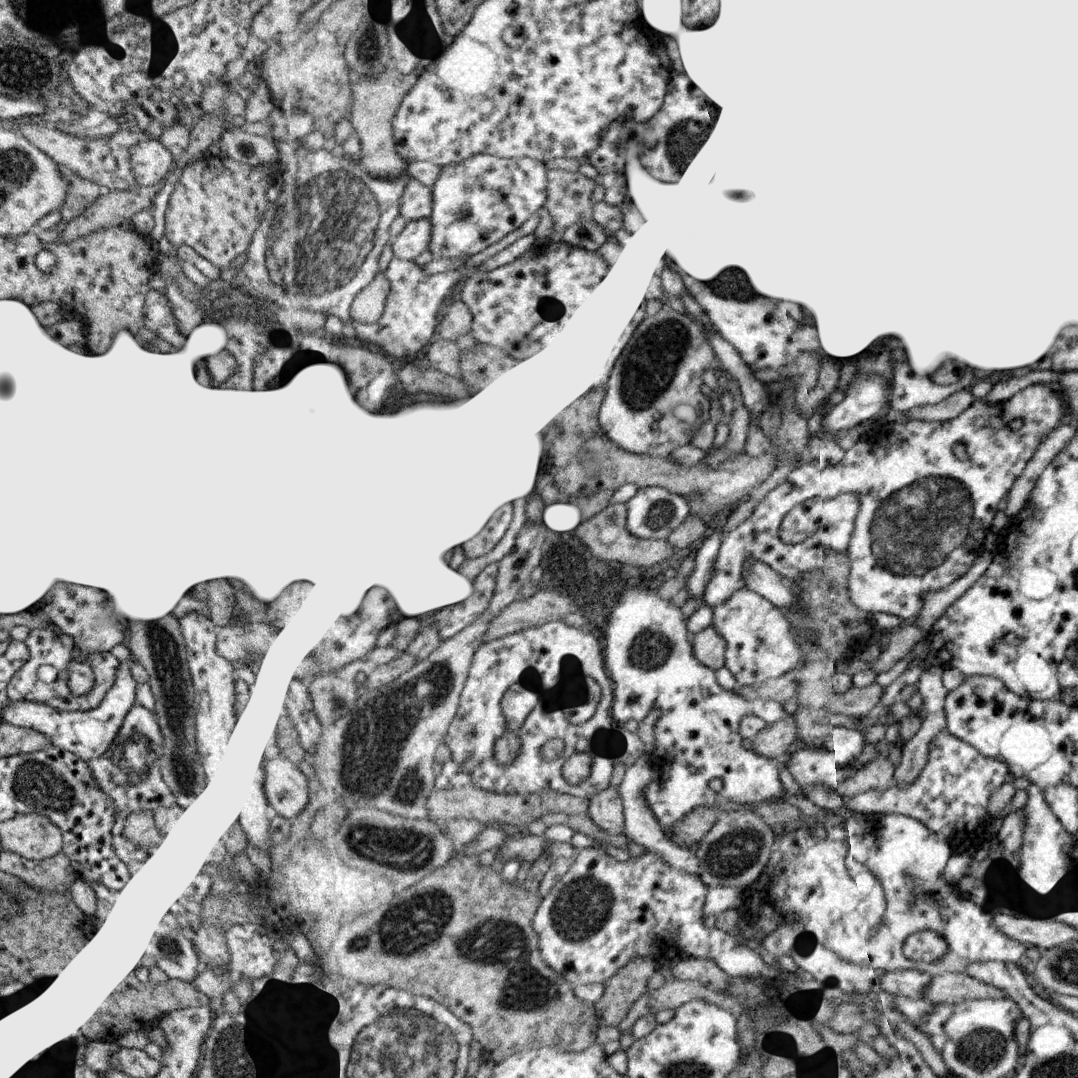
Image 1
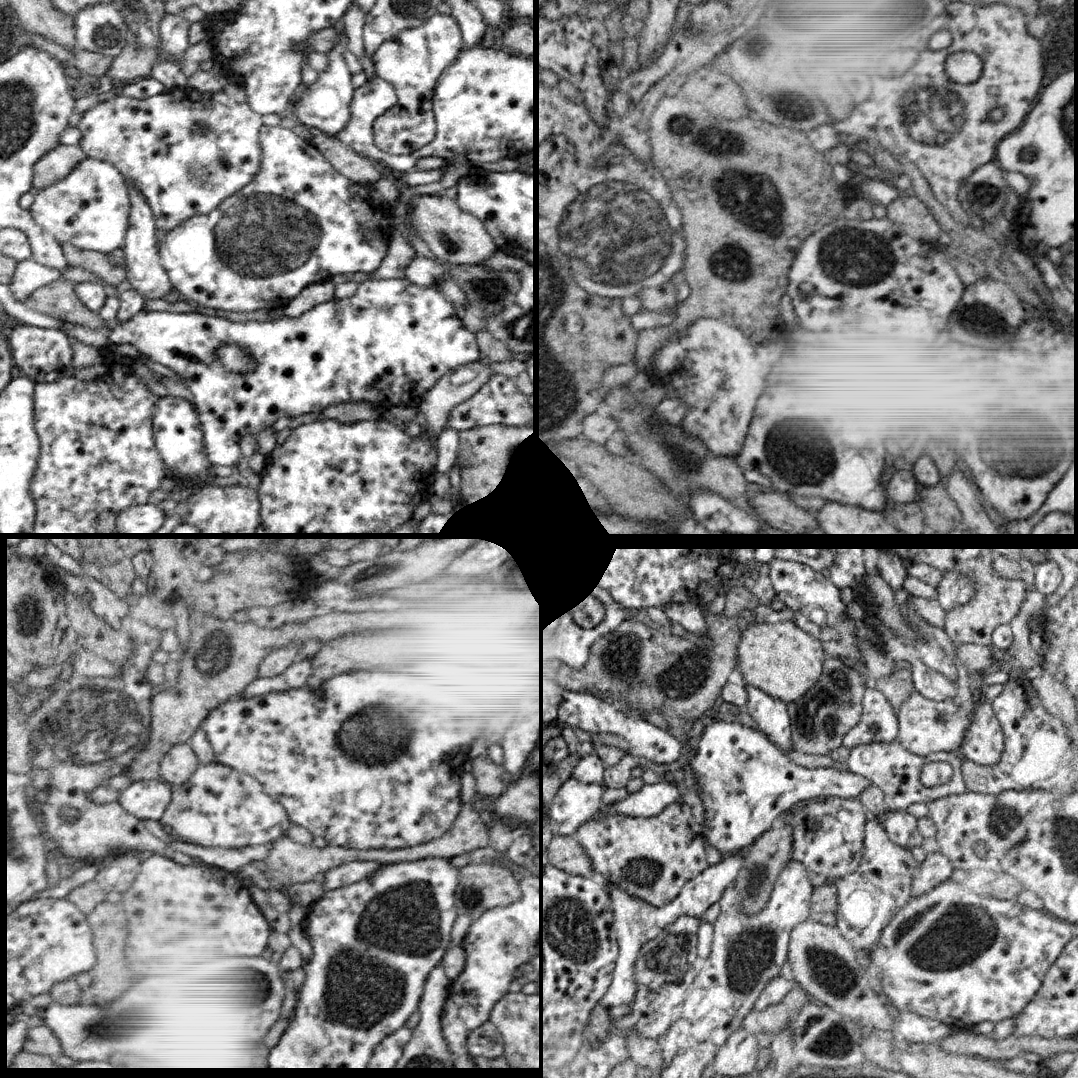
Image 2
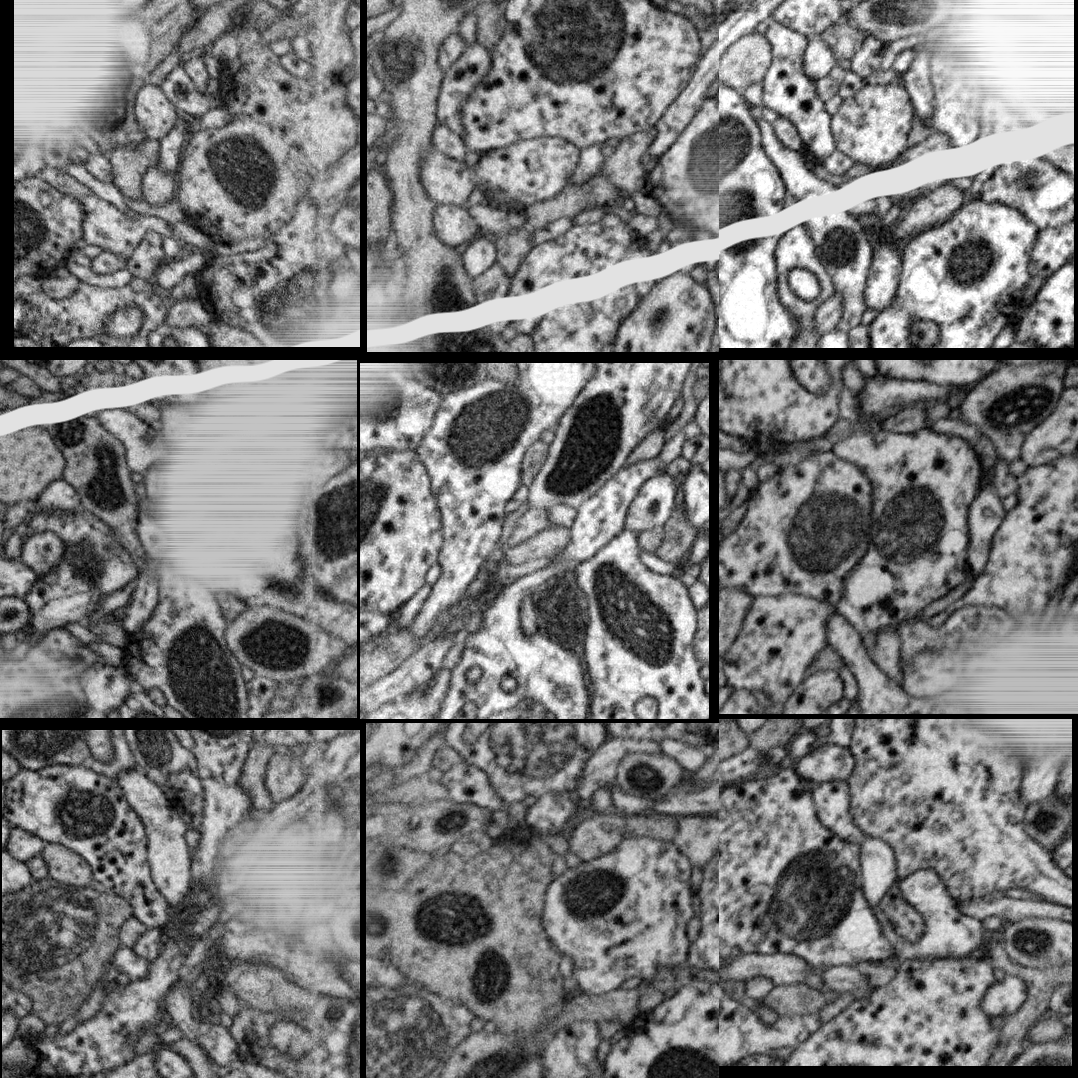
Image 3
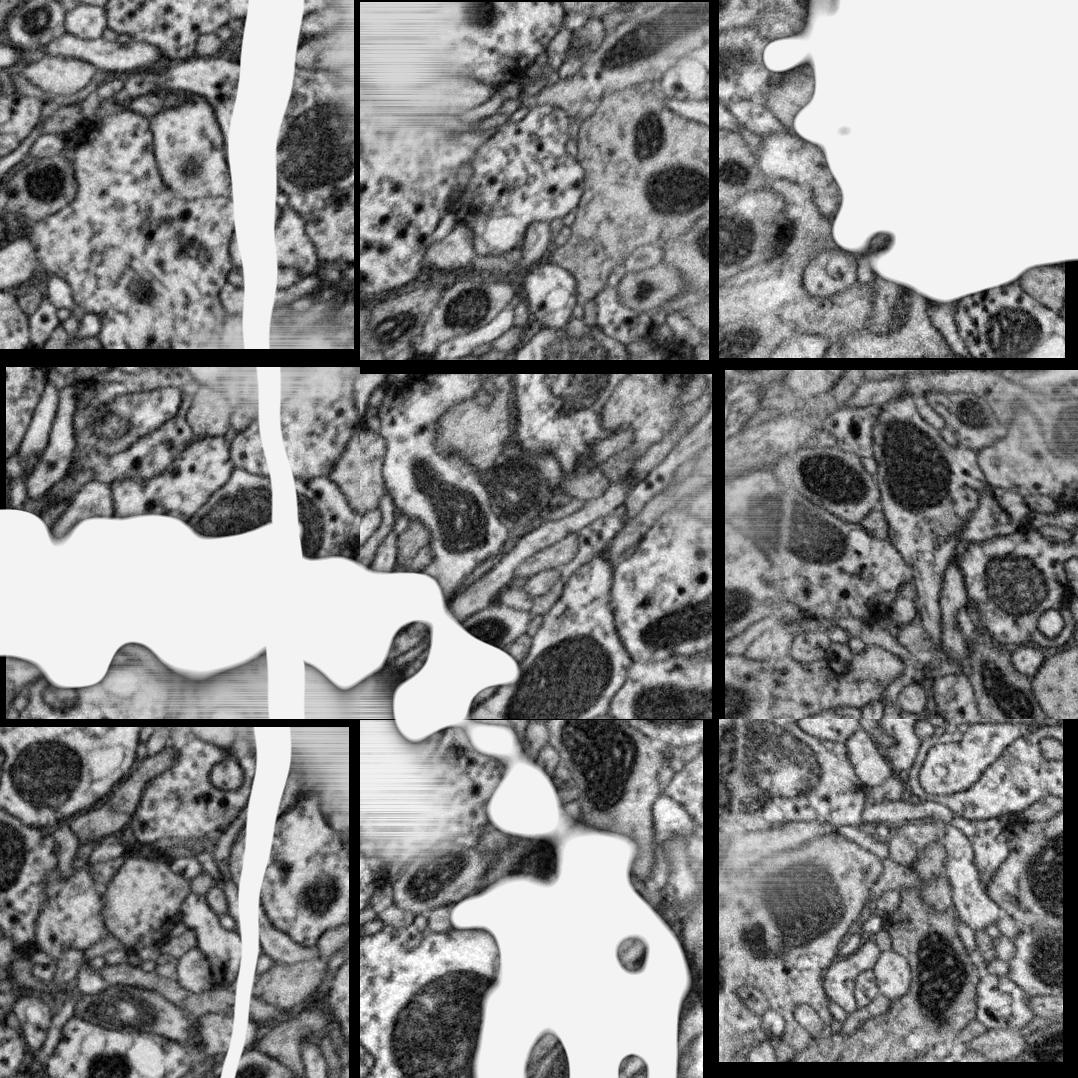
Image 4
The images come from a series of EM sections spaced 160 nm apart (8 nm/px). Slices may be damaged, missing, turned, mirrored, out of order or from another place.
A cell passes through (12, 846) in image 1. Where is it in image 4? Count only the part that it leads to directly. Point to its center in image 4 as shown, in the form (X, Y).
(1048, 283)

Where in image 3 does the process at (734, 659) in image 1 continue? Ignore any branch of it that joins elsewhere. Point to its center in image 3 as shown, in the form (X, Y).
(782, 636)

